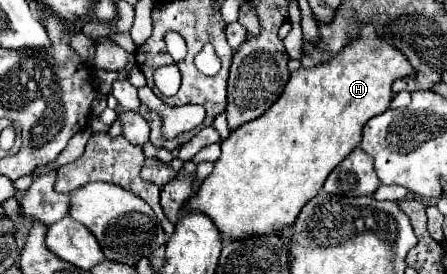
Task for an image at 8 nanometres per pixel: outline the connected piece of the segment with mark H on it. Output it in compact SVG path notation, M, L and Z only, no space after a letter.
M365 25L337 55L309 69L291 73L285 91L257 121L249 121L233 131L221 143L221 157L213 165L213 173L201 183L199 191L185 209L201 211L213 219L223 237L241 239L243 235L275 233L293 225L303 205L323 187L327 175L361 143L363 125L389 109L395 93L391 85L397 79L413 77L413 67L397 47L387 43L373 25Z

